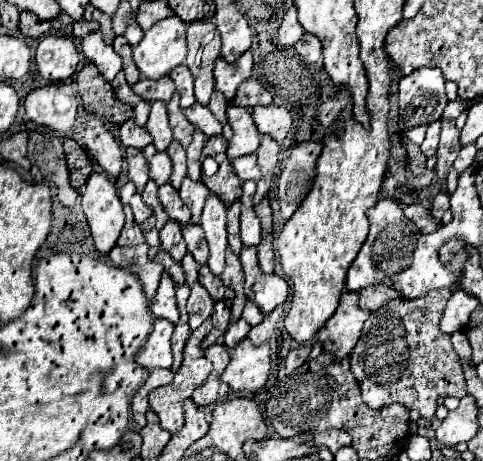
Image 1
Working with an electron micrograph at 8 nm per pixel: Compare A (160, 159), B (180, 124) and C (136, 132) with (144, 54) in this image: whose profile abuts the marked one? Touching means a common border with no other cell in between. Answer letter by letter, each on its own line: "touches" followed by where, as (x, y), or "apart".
A: apart
B: apart
C: apart

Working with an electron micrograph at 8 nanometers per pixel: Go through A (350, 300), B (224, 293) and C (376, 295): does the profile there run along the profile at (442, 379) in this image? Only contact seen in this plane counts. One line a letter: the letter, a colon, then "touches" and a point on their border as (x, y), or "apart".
A: touches (359, 335)
B: apart
C: touches (384, 304)

